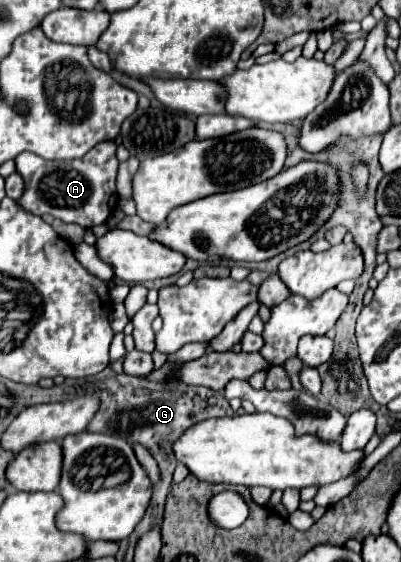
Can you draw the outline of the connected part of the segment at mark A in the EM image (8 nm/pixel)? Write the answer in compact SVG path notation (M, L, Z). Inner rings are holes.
M100 142L82 160L52 162L32 152L24 152L20 154L20 158L16 158L16 170L26 184L24 196L18 200L18 204L32 214L50 214L54 218L60 218L62 222L74 222L90 228L96 224L104 224L118 204L118 160L114 142Z

